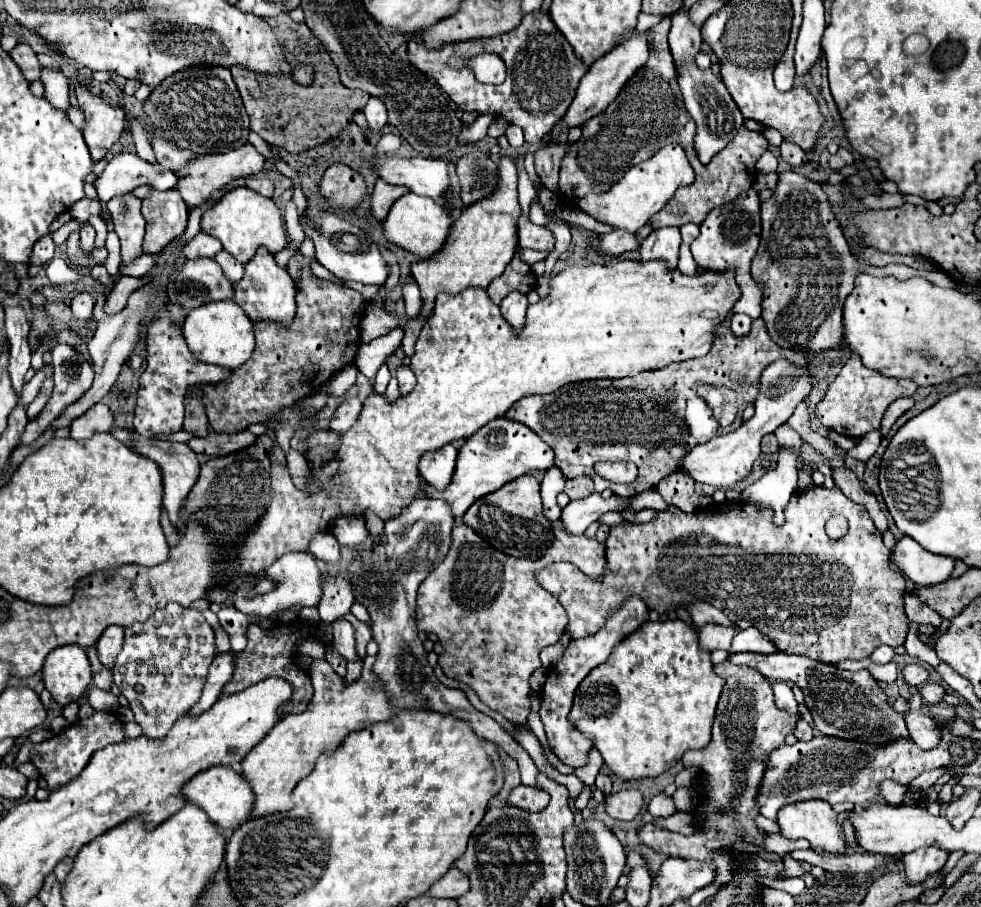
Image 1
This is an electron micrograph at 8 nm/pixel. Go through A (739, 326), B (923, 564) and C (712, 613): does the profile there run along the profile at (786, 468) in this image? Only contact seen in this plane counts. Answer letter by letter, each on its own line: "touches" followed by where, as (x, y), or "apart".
A: apart
B: apart
C: apart

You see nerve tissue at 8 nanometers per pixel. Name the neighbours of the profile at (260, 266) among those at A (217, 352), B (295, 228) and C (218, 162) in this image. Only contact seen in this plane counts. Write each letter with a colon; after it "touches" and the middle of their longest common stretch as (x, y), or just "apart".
A: touches (243, 310)
B: touches (277, 263)
C: apart

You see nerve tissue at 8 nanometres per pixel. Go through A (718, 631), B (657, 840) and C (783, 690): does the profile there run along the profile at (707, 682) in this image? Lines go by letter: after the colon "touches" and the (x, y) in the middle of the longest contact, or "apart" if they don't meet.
A: touches (698, 643)
B: touches (714, 714)
C: apart

